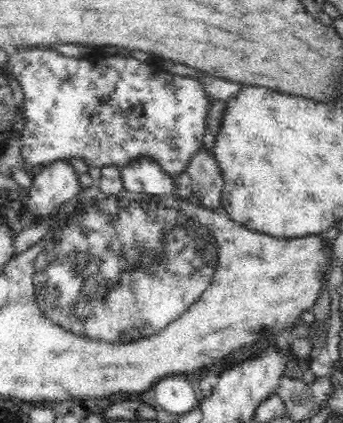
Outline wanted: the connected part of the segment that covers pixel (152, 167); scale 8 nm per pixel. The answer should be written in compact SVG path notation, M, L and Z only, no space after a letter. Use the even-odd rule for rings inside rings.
M142 158L135 162L120 168L124 189L131 193L147 193L147 195L165 196L165 194L173 194L177 184L185 179L176 181L153 158Z

